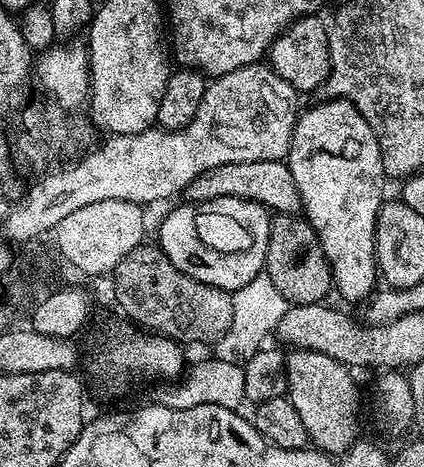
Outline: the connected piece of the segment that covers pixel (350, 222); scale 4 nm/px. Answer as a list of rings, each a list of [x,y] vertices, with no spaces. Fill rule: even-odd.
[[[320,101],[312,104],[312,109],[304,108],[295,119],[295,130],[291,136],[291,146],[285,158],[292,172],[300,195],[302,212],[313,227],[321,243],[327,264],[331,267],[331,280],[334,288],[347,301],[366,302],[376,292],[377,266],[375,263],[375,228],[379,208],[384,203],[383,160],[373,135],[373,127],[365,123],[361,111],[348,101]]]

